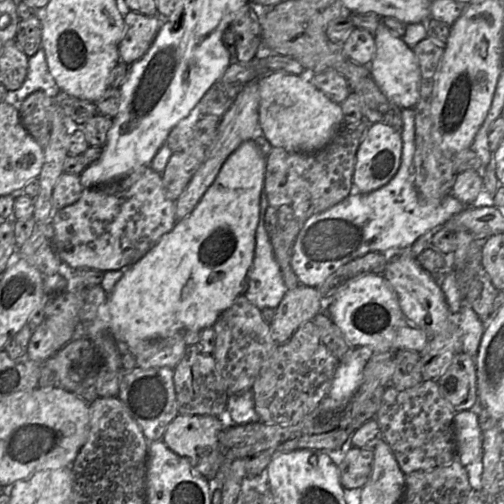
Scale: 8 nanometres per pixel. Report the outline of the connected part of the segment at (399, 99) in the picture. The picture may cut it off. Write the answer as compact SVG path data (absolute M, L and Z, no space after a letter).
M380 23L374 32L375 52L369 64L371 77L389 102L402 109L414 108L420 98L420 68L418 60L402 38L393 36Z

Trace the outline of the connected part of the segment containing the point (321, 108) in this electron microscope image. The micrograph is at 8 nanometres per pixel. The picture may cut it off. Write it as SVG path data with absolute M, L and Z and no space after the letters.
M274 72L259 80L259 125L273 147L312 154L330 143L344 125L341 105L320 91L308 76Z

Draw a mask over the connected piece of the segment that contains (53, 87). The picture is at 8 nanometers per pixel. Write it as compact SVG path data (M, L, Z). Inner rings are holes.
M42 47L29 57L28 71L22 86L14 92L7 92L4 101L19 105L31 93L43 90L47 95L54 98L59 89L49 72L45 51Z

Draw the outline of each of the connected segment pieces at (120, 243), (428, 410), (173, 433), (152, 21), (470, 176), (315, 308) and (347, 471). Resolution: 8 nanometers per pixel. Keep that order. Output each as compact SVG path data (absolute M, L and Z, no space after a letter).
M150 165L118 180L84 188L75 203L54 211L50 218L64 267L126 270L173 229L177 222L175 202L165 194L162 175Z
M436 380L422 381L406 390L387 386L376 414L381 437L388 443L405 475L429 471L458 460L454 430L455 412L440 392Z
M178 414L166 428L162 441L175 454L185 457L192 469L208 481L217 476L222 463L222 454L219 450L218 437L222 430L219 417L211 415Z
M129 11L124 17L125 36L119 44L120 62L131 65L141 59L152 45L163 21L159 14L147 16Z
M466 170L457 174L451 193L466 206L492 201L492 196L484 189L481 173L474 170Z
M300 285L288 290L276 308L276 314L271 322L272 338L283 344L290 340L294 332L320 312L326 312L332 302L332 297L323 298L318 288Z
M352 446L339 464L340 482L344 489L359 491L372 472L374 450Z

